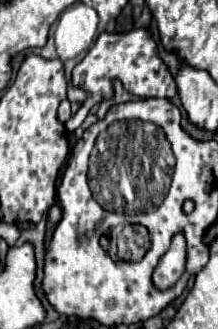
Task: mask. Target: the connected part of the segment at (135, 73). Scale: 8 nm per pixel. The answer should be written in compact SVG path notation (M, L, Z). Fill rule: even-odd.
M132 29L130 33L100 33L94 47L88 51L84 61L80 61L74 69L76 73L72 75L72 85L80 87L92 96L87 98L81 105L77 113L65 124L69 132L74 132L84 122L90 109L97 103L109 99L114 95L114 79L120 79L124 89L140 99L148 97L174 97L176 83L168 71L168 67L162 63L162 59L156 53L156 43L146 29ZM96 83L96 87L94 87Z

